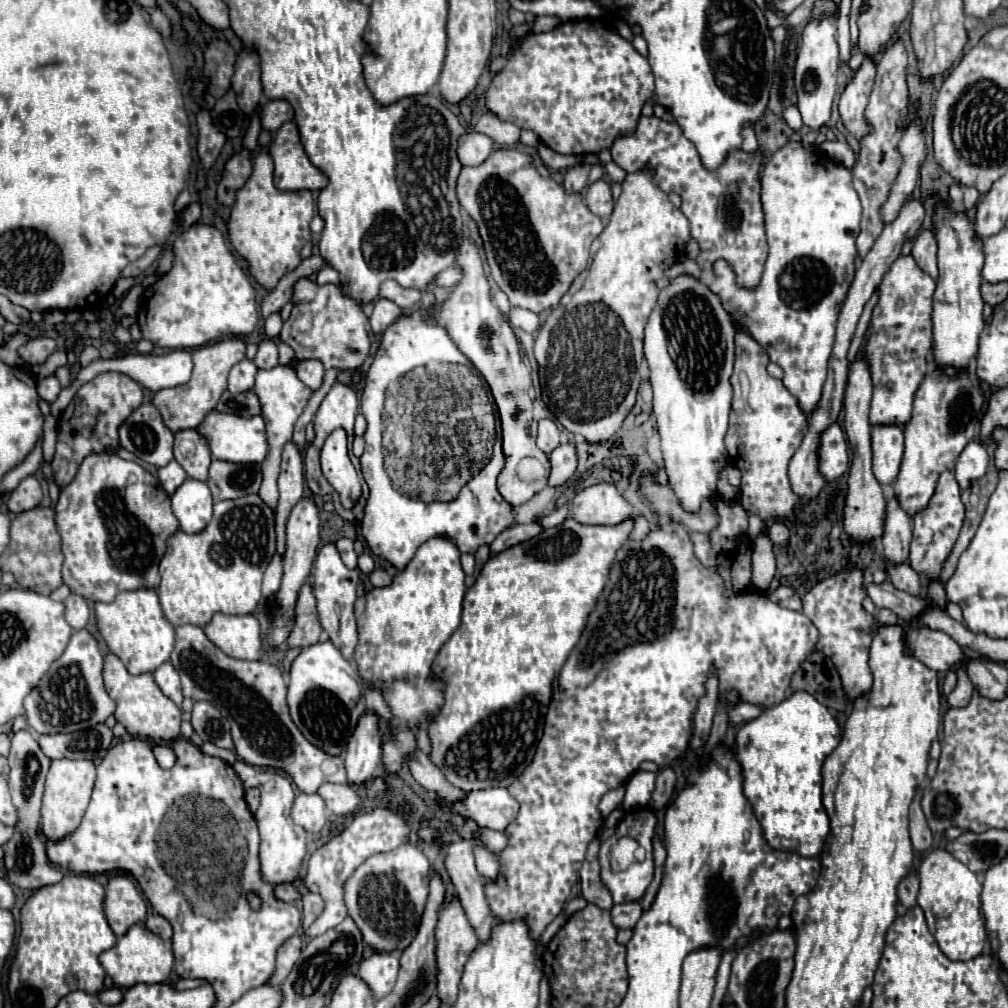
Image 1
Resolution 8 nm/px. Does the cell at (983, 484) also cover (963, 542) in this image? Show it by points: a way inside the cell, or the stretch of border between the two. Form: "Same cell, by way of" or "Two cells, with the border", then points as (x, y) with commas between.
Same cell, by way of (973, 512)

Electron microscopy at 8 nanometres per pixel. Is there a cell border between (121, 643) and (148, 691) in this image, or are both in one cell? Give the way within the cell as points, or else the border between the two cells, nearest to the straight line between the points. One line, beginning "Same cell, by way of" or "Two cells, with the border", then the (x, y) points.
Two cells, with the border (107, 650), (115, 654), (131, 674), (153, 673)

